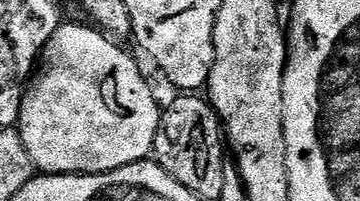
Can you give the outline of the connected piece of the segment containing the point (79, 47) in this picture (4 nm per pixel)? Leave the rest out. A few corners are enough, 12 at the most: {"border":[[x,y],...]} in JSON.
{"border":[[93,25],[41,50],[19,130],[46,175],[148,160],[162,108]]}

